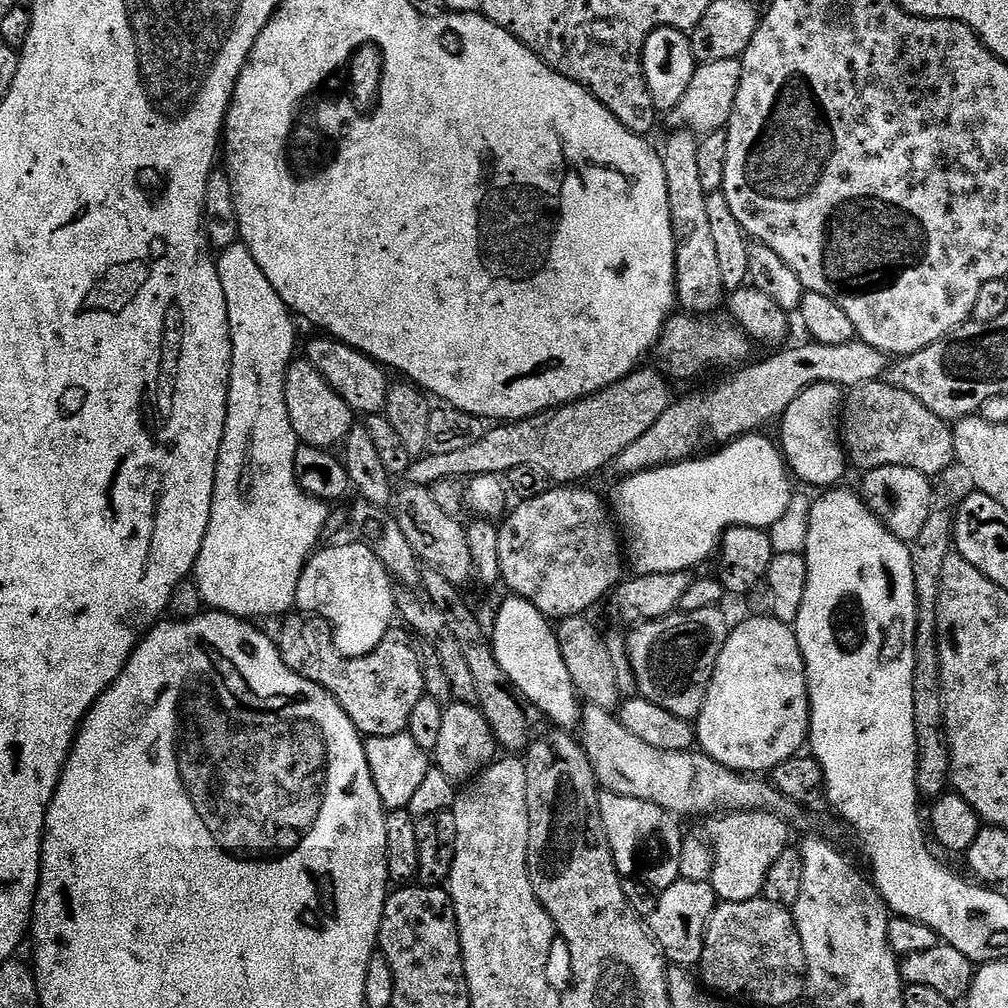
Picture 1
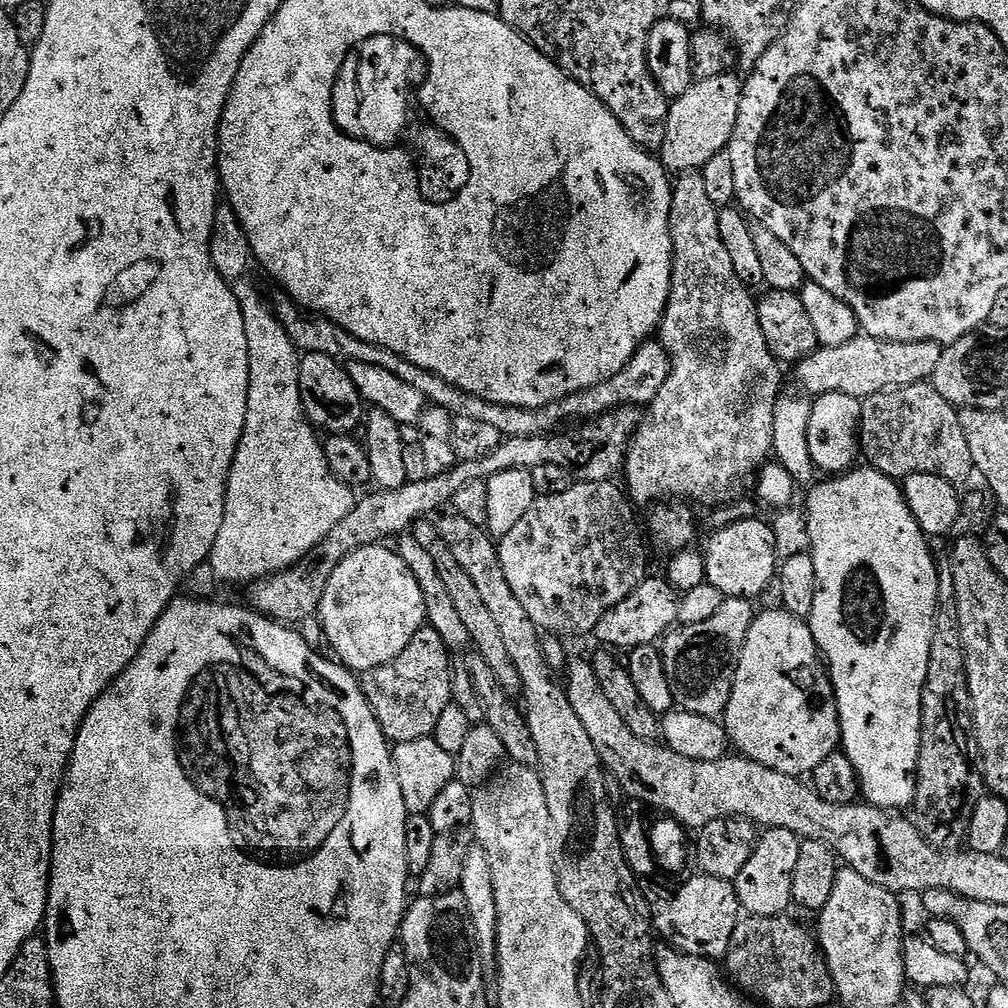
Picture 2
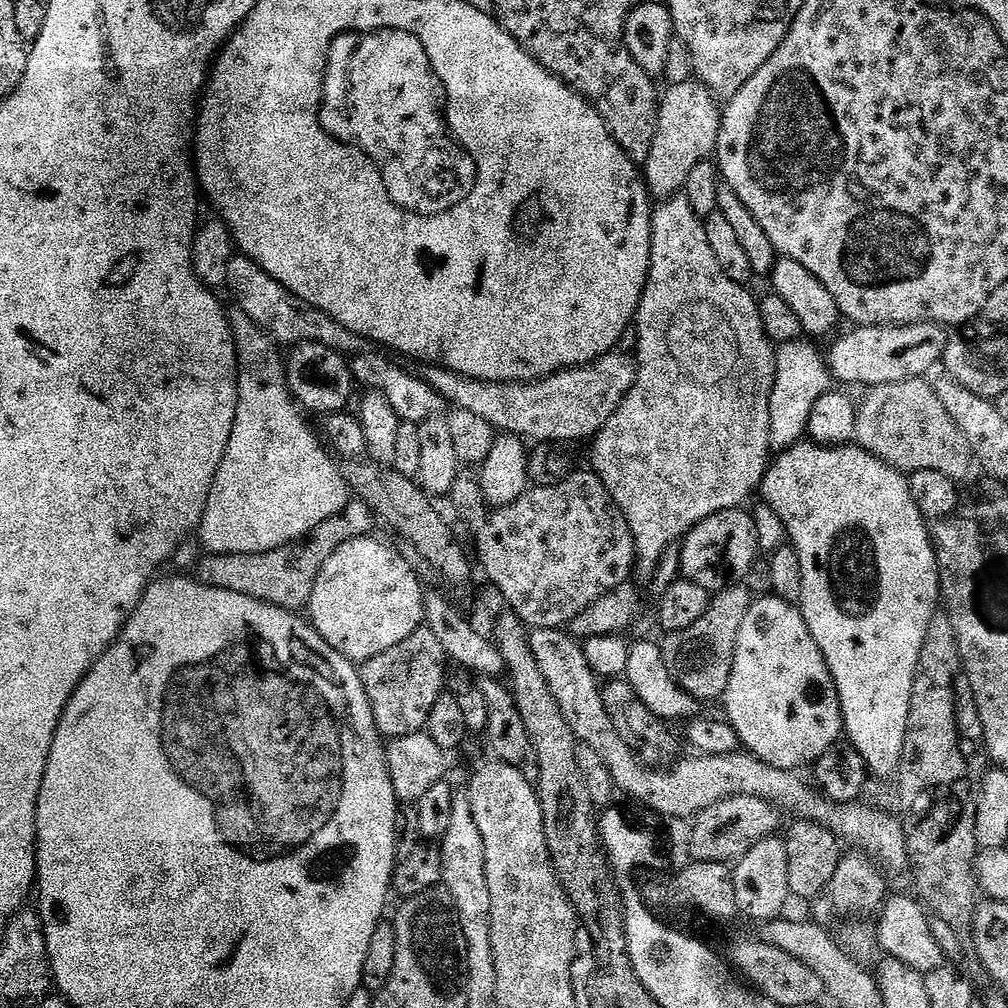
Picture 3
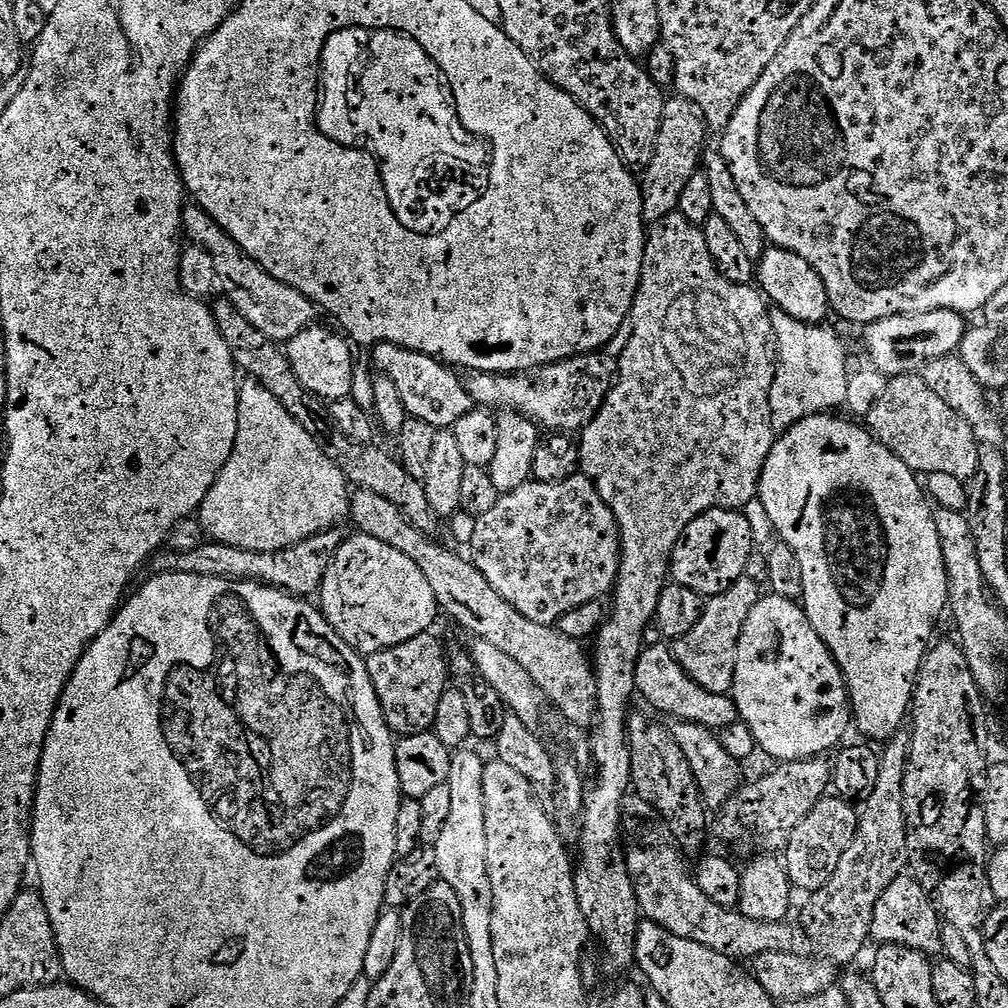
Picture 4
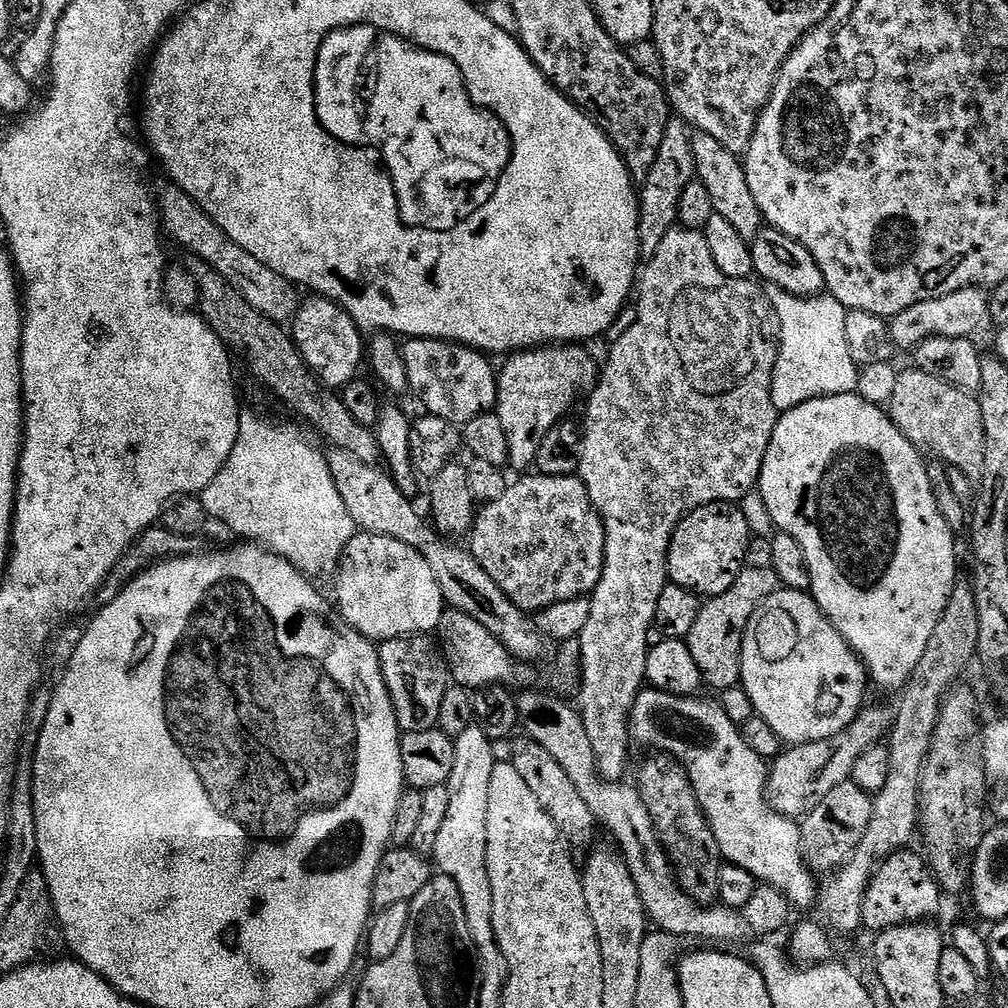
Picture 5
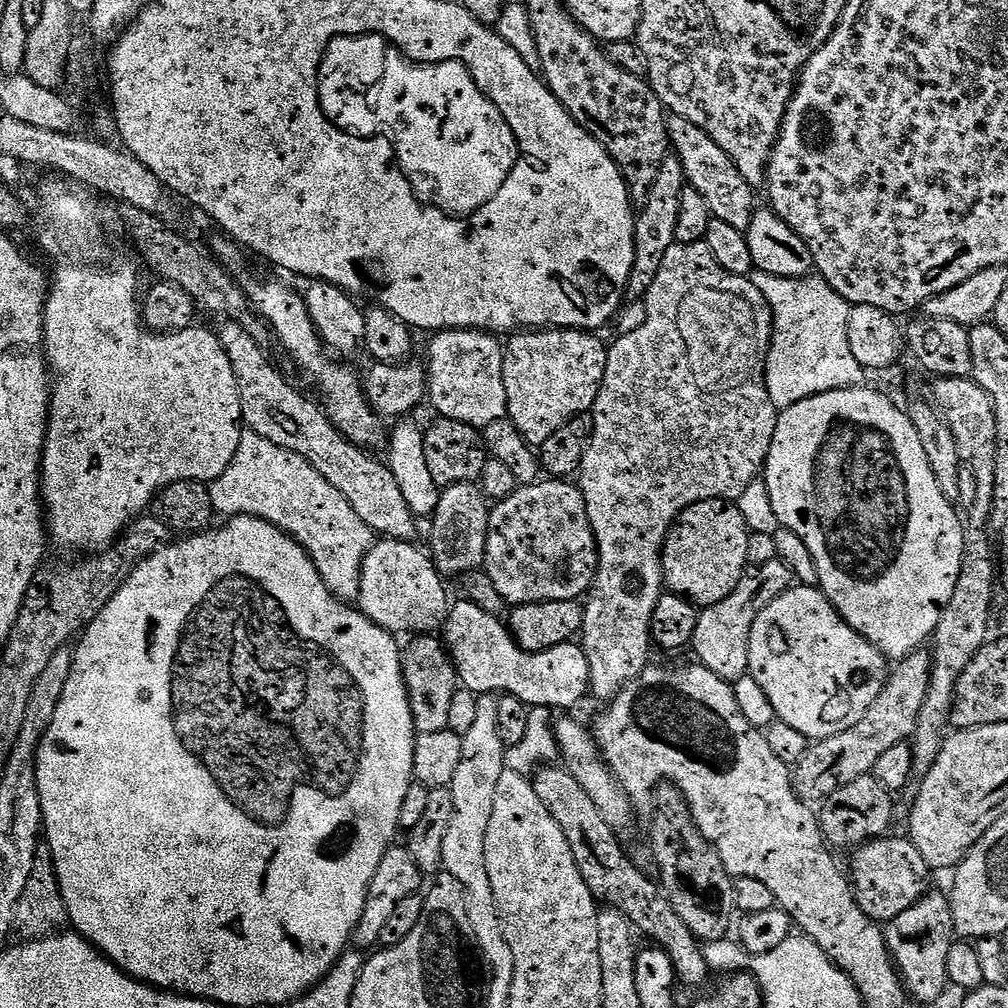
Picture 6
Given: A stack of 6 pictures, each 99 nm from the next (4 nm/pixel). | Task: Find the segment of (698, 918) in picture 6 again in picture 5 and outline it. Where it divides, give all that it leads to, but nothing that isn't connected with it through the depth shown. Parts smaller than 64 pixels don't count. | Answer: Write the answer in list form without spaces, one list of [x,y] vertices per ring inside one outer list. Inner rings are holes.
[[[652,754],[649,757],[640,768],[638,791],[642,802],[646,802],[646,810],[650,810],[650,818],[654,818],[656,833],[668,852],[672,871],[695,904],[715,905],[720,900],[722,857],[714,830],[708,825],[684,767],[672,756]]]

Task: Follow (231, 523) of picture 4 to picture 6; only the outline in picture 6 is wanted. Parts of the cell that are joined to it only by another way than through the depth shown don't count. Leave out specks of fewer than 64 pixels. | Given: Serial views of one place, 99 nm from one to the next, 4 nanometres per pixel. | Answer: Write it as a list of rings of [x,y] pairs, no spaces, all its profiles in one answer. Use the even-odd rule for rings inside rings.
[[[247,430],[241,431],[238,450],[230,462],[230,466],[220,477],[211,481],[208,493],[212,499],[212,507],[224,518],[233,516],[257,516],[270,522],[275,528],[280,528],[287,536],[299,542],[308,552],[308,557],[314,562],[317,574],[326,582],[326,586],[339,600],[352,602],[357,599],[360,590],[360,574],[364,556],[372,548],[374,533],[358,514],[350,507],[350,502],[306,462],[298,454],[286,450],[282,446],[274,446],[266,438]]]

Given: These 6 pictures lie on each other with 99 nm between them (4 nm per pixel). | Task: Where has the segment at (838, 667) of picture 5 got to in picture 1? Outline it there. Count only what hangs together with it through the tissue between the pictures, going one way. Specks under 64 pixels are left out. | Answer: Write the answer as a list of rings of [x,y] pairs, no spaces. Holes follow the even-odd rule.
[[[767,614],[752,616],[729,631],[722,654],[718,654],[708,693],[704,695],[704,705],[700,715],[695,717],[694,727],[699,751],[722,766],[745,774],[771,773],[774,768],[795,757],[803,744],[805,747],[810,736],[808,675],[795,631],[789,625]]]

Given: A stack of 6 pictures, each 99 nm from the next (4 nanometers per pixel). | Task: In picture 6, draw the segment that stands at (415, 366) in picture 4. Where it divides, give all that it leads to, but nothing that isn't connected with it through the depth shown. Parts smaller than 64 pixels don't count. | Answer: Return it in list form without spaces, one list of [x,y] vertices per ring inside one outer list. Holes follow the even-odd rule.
[[[445,328],[443,332],[435,333],[428,344],[427,399],[432,400],[436,407],[435,415],[446,419],[454,419],[477,430],[483,430],[492,422],[507,417],[506,387],[503,382],[503,343],[496,340],[491,332],[481,332],[479,328]]]

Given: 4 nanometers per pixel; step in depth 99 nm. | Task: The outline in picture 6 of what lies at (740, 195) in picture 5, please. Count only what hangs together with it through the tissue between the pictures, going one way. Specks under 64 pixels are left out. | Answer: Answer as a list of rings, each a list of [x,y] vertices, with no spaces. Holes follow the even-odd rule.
[[[669,115],[667,121],[668,142],[671,151],[681,162],[685,181],[706,200],[713,217],[746,233],[758,209],[754,188],[742,178],[726,151],[706,131],[681,116]]]

